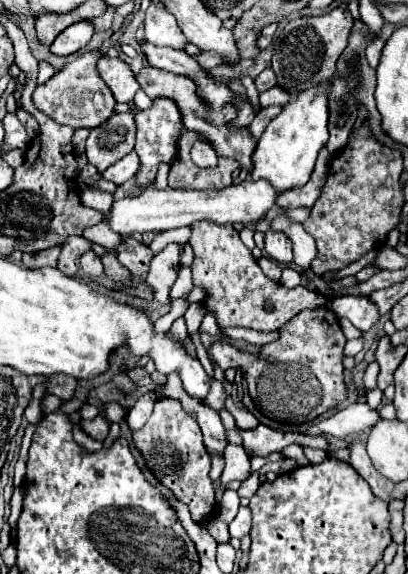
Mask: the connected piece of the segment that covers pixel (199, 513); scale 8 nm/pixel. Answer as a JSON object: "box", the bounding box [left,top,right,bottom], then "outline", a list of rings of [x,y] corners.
{"box":[133,397,215,523],"outline":[[[159,397],[155,401],[153,415],[145,423],[145,427],[133,433],[133,445],[139,449],[145,465],[157,477],[157,481],[171,489],[173,495],[189,507],[195,523],[201,523],[205,517],[215,515],[215,487],[209,477],[211,459],[205,451],[197,421],[181,409],[179,401]]]}

